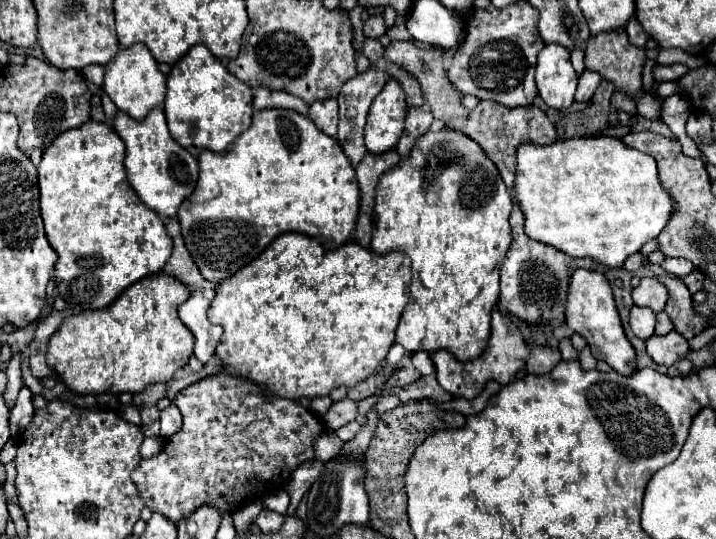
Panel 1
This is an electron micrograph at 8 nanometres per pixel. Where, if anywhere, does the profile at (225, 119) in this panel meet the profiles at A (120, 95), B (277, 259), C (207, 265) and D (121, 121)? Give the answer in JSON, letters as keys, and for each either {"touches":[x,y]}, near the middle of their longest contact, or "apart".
{"A":{"touches":[165,91]},"B":"apart","C":{"touches":[232,142]},"D":{"touches":[173,137]}}

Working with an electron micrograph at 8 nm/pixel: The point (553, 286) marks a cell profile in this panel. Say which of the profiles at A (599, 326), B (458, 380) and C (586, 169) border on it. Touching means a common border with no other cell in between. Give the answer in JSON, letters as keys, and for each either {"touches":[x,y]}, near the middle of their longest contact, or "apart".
{"A":{"touches":[568,286]},"B":{"touches":[505,312]},"C":{"touches":[551,245]}}

